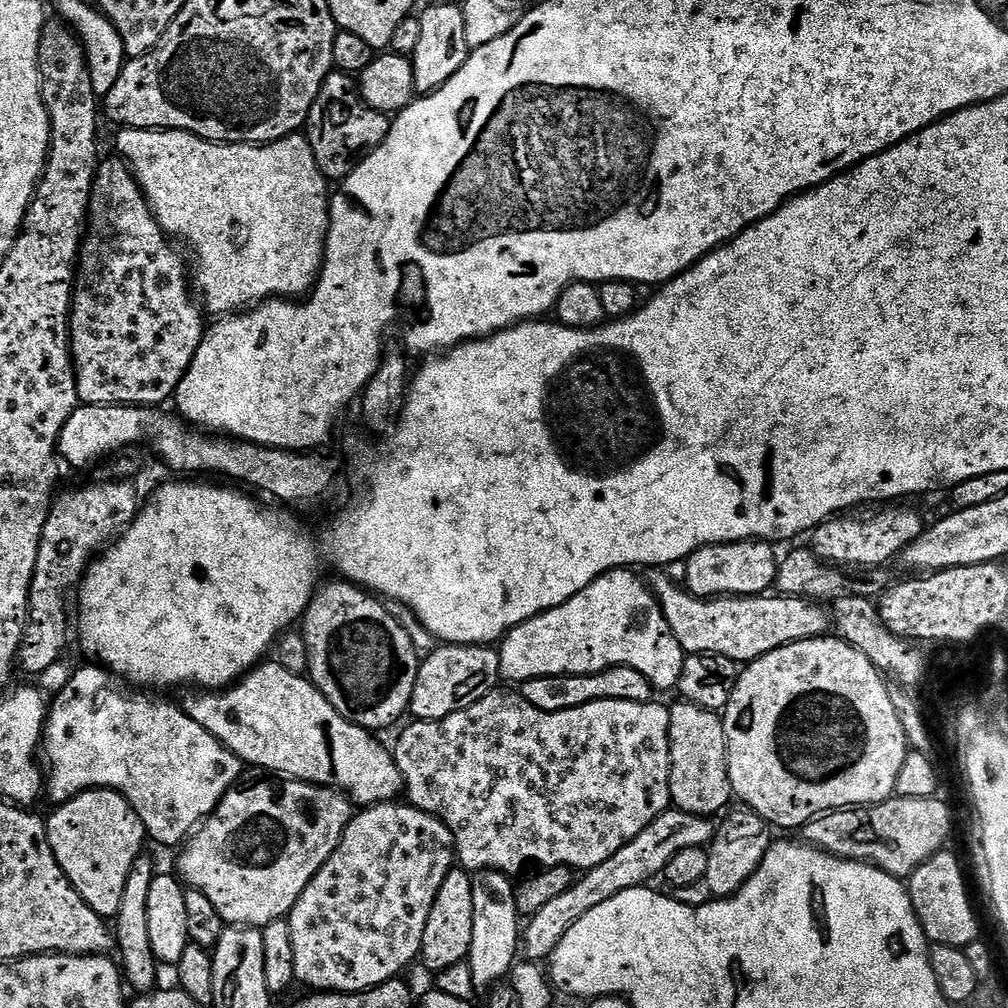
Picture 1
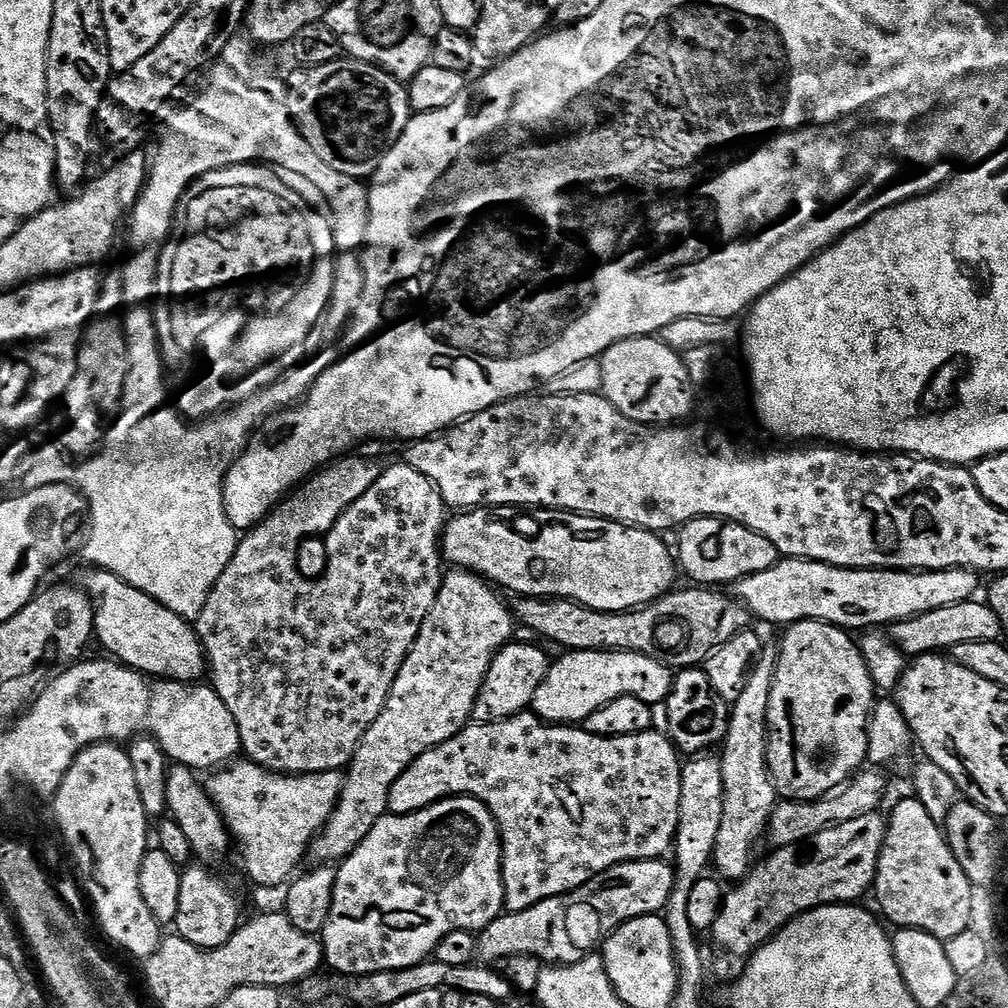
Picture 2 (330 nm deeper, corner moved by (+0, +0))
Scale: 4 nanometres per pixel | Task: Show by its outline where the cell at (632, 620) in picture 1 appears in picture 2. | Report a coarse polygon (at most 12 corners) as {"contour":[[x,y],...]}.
{"contour":[[568,650],[530,708],[575,725],[619,696],[663,705],[674,672],[642,652]]}

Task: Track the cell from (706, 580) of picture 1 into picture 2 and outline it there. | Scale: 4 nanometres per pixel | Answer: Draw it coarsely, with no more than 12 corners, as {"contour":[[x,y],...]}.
{"contour":[[722,516],[679,529],[678,564],[700,586],[770,570],[780,551]]}

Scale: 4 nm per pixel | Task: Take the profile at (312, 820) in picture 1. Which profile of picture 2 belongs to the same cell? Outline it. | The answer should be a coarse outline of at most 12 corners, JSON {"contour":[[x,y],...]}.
{"contour":[[445,575],[382,714],[308,845],[349,856],[390,786],[472,720],[514,612]]}

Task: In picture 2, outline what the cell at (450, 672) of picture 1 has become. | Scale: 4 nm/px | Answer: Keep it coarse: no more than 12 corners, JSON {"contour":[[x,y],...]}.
{"contour":[[505,644],[474,702],[477,724],[525,711],[550,656],[536,644]]}

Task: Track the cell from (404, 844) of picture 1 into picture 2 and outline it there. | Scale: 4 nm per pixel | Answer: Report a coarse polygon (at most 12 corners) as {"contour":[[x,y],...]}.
{"contour":[[473,796],[385,814],[339,861],[324,964],[413,968],[502,915]]}

